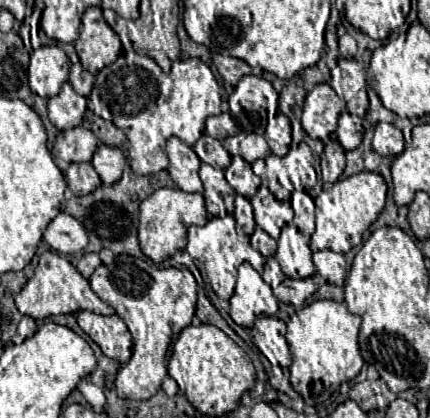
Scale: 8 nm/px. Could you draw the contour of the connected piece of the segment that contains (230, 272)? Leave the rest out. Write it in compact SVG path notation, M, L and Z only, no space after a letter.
M209 217L207 225L203 225L203 227L191 225L189 227L189 241L187 241L185 251L193 257L201 275L209 279L209 283L211 283L211 287L217 293L219 299L229 299L233 295L235 279L237 279L237 267L243 261L249 261L253 265L253 269L259 271L259 273L263 273L263 265L265 265L265 257L251 247L249 237L239 235L237 229L233 227L233 223L227 223L221 217Z

